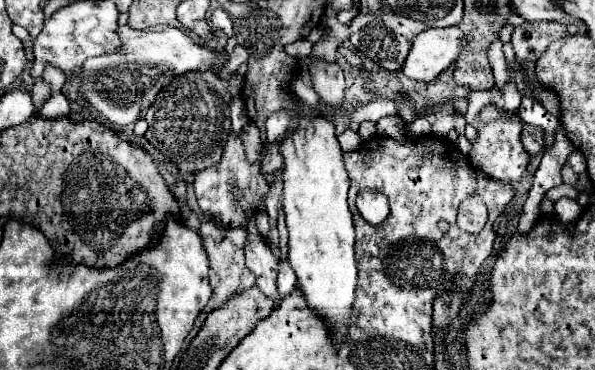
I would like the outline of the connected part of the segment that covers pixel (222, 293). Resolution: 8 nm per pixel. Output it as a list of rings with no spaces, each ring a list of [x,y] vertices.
[[[210,219],[201,224],[199,234],[203,242],[211,242],[207,258],[211,262],[211,270],[219,276],[219,284],[213,288],[209,310],[217,310],[241,288],[241,274],[245,272],[245,252],[243,248],[235,246],[225,232],[219,232]]]

